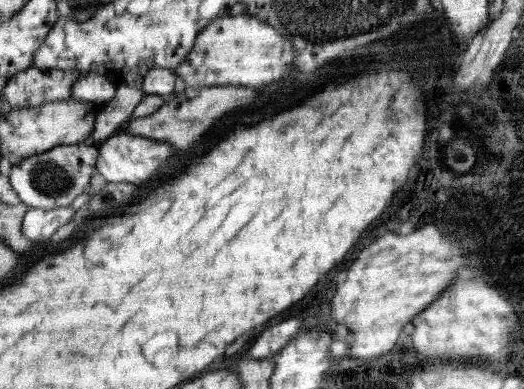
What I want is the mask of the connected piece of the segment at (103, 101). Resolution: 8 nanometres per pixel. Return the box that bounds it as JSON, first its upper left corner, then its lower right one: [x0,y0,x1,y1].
[72,72,115,106]

